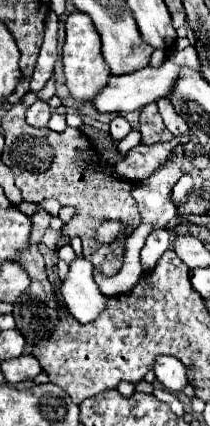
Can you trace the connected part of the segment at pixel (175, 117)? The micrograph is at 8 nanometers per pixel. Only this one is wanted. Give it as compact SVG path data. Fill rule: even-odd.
M159 98L159 100L157 100L157 106L159 106L159 112L161 112L161 116L163 116L165 126L169 128L169 132L171 132L173 136L185 136L185 134L189 132L185 120L175 112L171 100L167 100L167 98Z

